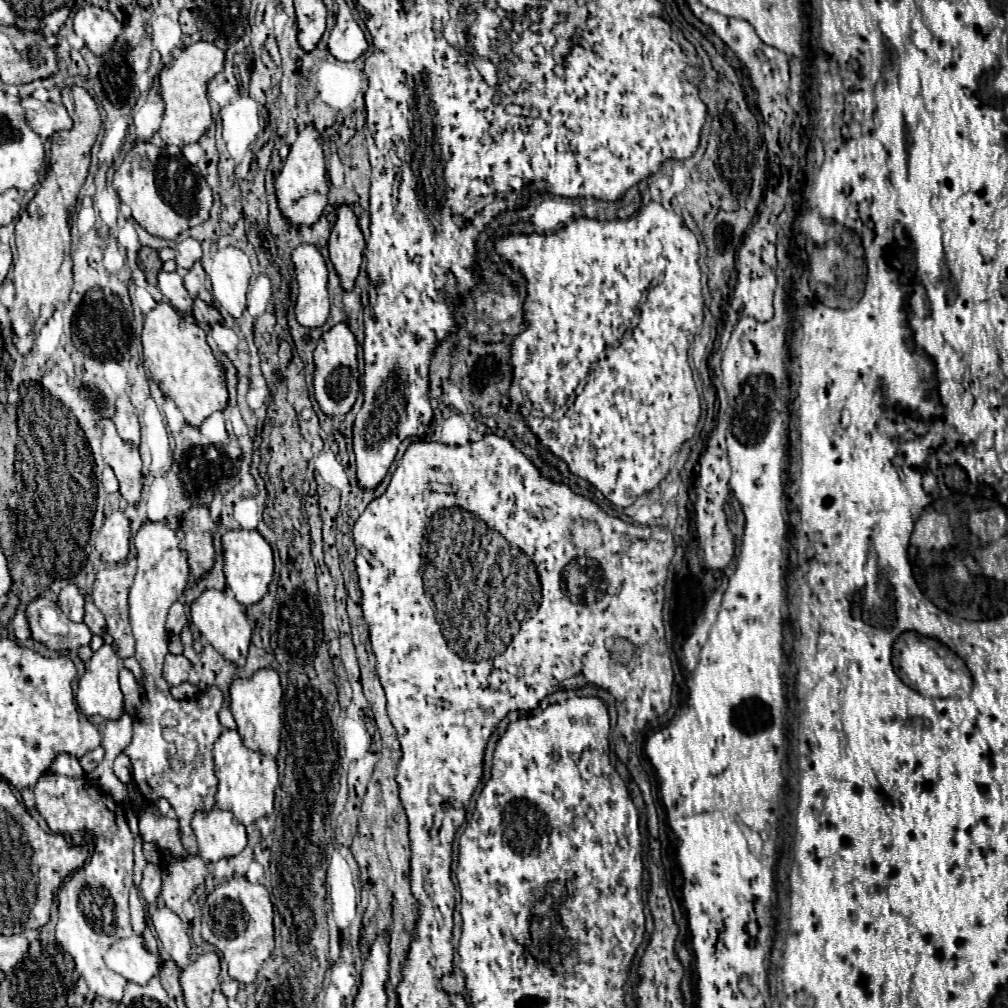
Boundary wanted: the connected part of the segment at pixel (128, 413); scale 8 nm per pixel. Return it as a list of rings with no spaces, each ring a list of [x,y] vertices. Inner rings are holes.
[[[120,396],[116,400],[114,424],[118,428],[120,438],[126,444],[132,444],[132,446],[138,446],[140,444],[140,424],[138,424],[138,416],[136,416],[134,406],[130,404],[130,400],[126,396]]]

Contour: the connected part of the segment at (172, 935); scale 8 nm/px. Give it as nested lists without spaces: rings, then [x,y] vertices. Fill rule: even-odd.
[[[158,908],[152,916],[150,922],[156,928],[158,938],[162,940],[164,952],[176,962],[180,970],[184,970],[190,964],[190,950],[192,950],[192,940],[188,932],[182,928],[182,920],[168,908]]]

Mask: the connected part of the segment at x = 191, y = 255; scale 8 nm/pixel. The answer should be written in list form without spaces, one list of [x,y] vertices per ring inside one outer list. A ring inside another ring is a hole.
[[[184,238],[178,246],[176,246],[176,264],[178,270],[188,270],[192,268],[192,264],[196,260],[202,258],[202,248],[200,242],[194,238]]]

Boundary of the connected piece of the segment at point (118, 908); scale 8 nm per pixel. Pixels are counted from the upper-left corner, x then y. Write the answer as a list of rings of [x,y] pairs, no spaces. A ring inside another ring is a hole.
[[[42,774],[36,784],[36,810],[48,822],[54,834],[70,836],[80,842],[86,834],[94,840],[94,852],[78,872],[58,892],[60,920],[56,924],[58,944],[74,958],[76,972],[86,980],[88,988],[98,996],[120,1002],[126,980],[104,964],[106,950],[120,938],[132,936],[128,890],[132,886],[134,868],[134,836],[126,824],[124,808],[111,796],[94,788],[86,778],[68,778],[60,774]]]

